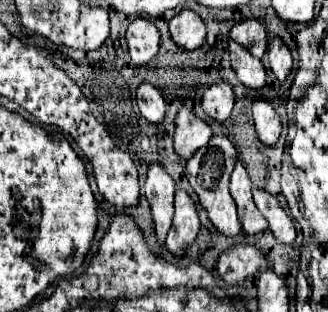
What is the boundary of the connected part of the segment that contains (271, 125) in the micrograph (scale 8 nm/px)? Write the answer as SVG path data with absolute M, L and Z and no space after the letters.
M256 100L252 106L252 116L258 138L264 144L274 144L282 132L282 120L274 106L268 100Z

